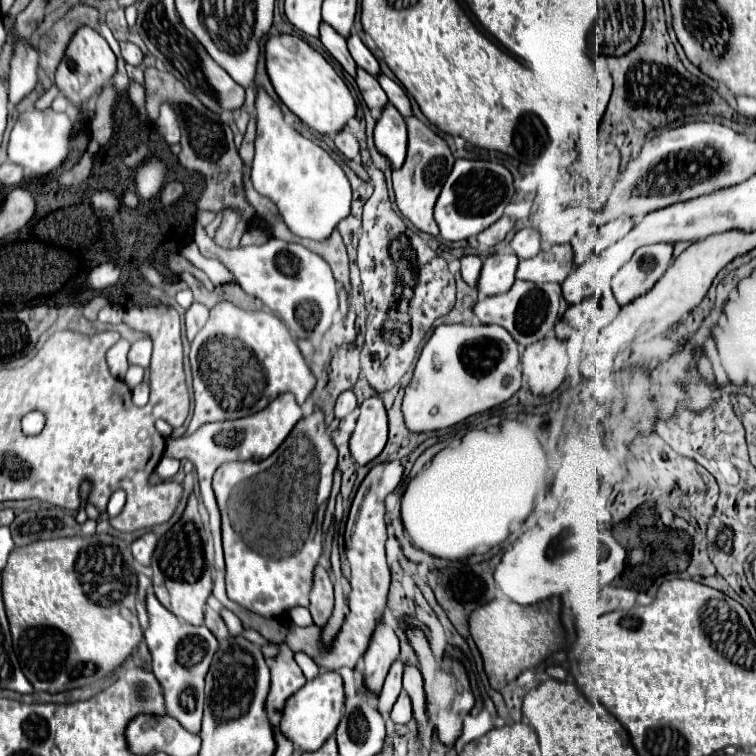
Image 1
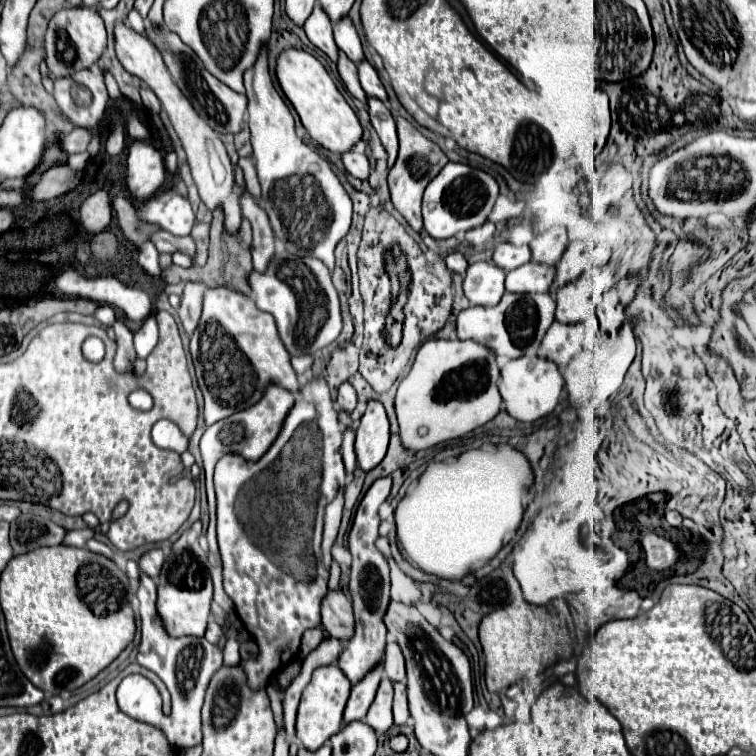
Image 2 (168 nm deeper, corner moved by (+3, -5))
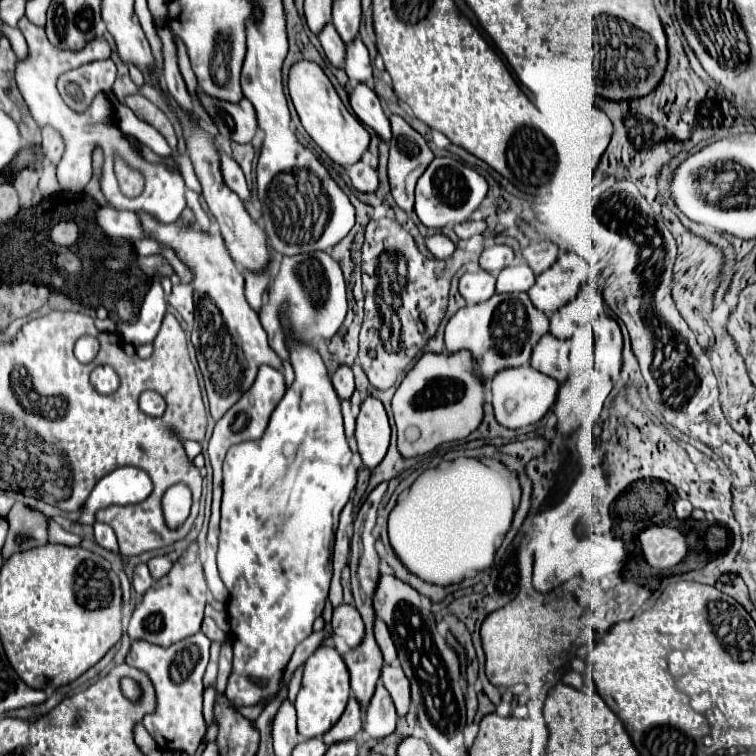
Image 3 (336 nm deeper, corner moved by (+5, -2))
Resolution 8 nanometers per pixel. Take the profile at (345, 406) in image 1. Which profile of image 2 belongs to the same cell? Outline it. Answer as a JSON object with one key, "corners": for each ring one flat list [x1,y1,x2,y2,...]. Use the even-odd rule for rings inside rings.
{"corners":[[348,381,340,385,336,403,340,405,340,409,344,409,344,411,348,411,348,413,354,411,354,407,356,407,356,391,354,391,354,387,352,387]]}

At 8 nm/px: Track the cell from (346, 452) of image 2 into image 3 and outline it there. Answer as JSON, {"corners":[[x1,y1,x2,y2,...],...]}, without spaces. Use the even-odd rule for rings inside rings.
{"corners":[[344,400,342,402,342,416,344,416,344,428,346,428,346,438,350,440,350,444,354,446,354,426,356,426,356,418,350,412,350,402]]}

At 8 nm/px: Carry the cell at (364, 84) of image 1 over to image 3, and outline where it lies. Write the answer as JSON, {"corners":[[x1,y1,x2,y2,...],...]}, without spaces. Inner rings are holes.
{"corners":[[326,26,322,32,320,32,320,44,324,48,324,54,326,58,330,60,330,64,334,68,342,68,344,66,344,60,346,60,346,44,338,38,334,26]]}

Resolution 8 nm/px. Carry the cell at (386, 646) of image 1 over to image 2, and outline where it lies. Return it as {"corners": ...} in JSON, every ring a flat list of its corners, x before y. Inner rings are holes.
{"corners":[[378,665,374,671,370,671,370,675,366,675,358,685,352,687,352,693,344,711,344,725,358,719,362,721,366,717,368,707,372,705,380,683,380,673,382,673,382,665]]}

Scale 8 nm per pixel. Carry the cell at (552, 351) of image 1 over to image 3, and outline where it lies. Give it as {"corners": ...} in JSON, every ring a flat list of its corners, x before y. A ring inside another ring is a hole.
{"corners":[[532,366,500,370,492,378,490,386,492,386,492,396,494,396,492,398,494,416,506,428,524,428,538,422,550,410,550,406,556,402,556,396,558,396,558,382,534,370]]}

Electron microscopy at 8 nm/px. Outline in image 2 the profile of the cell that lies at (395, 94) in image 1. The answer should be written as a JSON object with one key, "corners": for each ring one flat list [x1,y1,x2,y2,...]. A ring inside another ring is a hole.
{"corners":[[366,59,358,63,358,79,360,79,360,85,366,91,366,95,378,97,380,101,388,101,386,91,384,91,382,83,380,83,380,77,378,77,376,69]]}

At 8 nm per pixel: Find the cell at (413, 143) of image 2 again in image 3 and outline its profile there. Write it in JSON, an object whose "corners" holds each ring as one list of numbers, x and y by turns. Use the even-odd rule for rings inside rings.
{"corners":[[390,116,392,124,392,142,390,142,390,160,388,160,388,180,390,180,390,190,396,200,396,204,406,212,414,212,414,188,418,178,424,174,428,164,434,160,434,152,430,150,428,142,400,116]]}

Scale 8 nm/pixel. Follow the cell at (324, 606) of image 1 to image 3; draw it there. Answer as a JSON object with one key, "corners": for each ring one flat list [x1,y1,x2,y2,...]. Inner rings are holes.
{"corners":[[340,604,334,608,332,614,332,632,336,636,342,636,350,648,358,646,358,642,364,636,364,622,360,618,360,612,352,604]]}

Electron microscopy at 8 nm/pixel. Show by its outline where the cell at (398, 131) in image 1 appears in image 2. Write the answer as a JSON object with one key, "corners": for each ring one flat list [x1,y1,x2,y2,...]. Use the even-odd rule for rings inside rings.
{"corners":[[368,97,368,113,370,113,372,127,376,129,384,149,388,151,388,167,392,167,396,161,396,153,398,153,398,137,396,137,394,117,392,117,390,109,376,97]]}

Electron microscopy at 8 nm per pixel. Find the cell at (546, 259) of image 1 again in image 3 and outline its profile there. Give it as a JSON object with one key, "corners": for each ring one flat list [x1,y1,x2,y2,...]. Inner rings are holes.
{"corners":[[514,264,498,274,496,292,528,292,536,282,536,274,528,264]]}

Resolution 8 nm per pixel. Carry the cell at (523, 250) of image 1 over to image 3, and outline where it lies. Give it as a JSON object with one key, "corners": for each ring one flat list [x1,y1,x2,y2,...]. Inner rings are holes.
{"corners":[[492,246,488,250,482,252,480,256,480,268,488,270,490,274,498,274,500,270,504,270,506,266,510,266,514,262,514,250,510,246]]}

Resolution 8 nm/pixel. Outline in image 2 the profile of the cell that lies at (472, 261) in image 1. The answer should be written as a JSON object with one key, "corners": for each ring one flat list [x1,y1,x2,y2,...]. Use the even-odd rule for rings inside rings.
{"corners":[[454,251,454,253,450,253,450,255,446,255,446,267,450,269,450,271,454,271,454,273,460,273,460,275,464,275,466,273,466,267,468,267,468,263,466,263,466,259,464,259,464,255,462,253,458,253,458,251]]}

